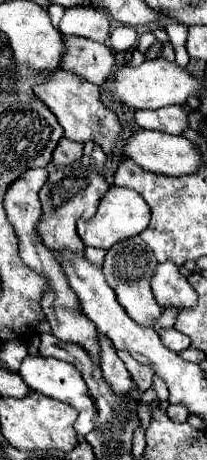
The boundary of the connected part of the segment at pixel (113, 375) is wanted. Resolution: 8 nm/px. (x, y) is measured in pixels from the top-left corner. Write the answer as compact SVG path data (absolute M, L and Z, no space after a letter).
M99 335L99 361L105 381L113 387L115 393L129 393L131 389L135 389L133 379L129 377L123 361L117 357L113 343L105 335Z

